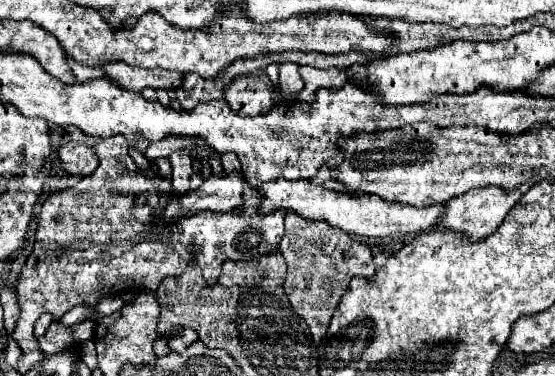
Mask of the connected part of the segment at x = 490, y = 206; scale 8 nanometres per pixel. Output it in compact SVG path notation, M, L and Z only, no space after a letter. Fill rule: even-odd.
M534 179L522 183L520 187L516 187L512 191L502 189L498 185L486 185L486 187L470 189L468 193L464 193L464 197L456 197L456 199L446 203L446 213L440 219L438 229L454 229L454 231L466 233L470 239L482 239L482 237L490 235L502 223L502 219L508 215L508 209L512 209L514 201L518 201L532 185L534 185Z

